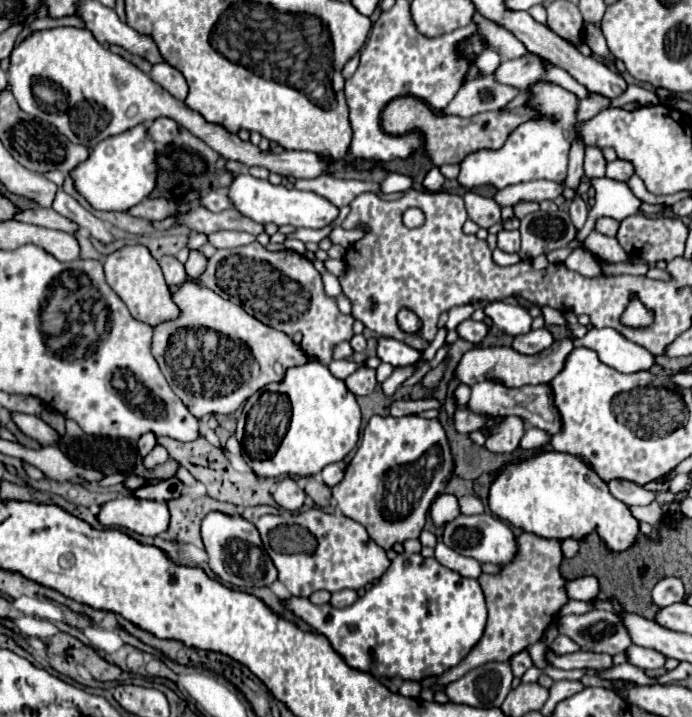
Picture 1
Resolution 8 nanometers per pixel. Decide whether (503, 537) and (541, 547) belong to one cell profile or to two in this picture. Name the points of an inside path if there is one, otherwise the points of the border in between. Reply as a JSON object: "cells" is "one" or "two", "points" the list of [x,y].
{"cells":"two","points":[[501,567],[503,565],[511,564],[514,561],[514,558],[516,558],[516,554],[518,553],[517,534]]}

